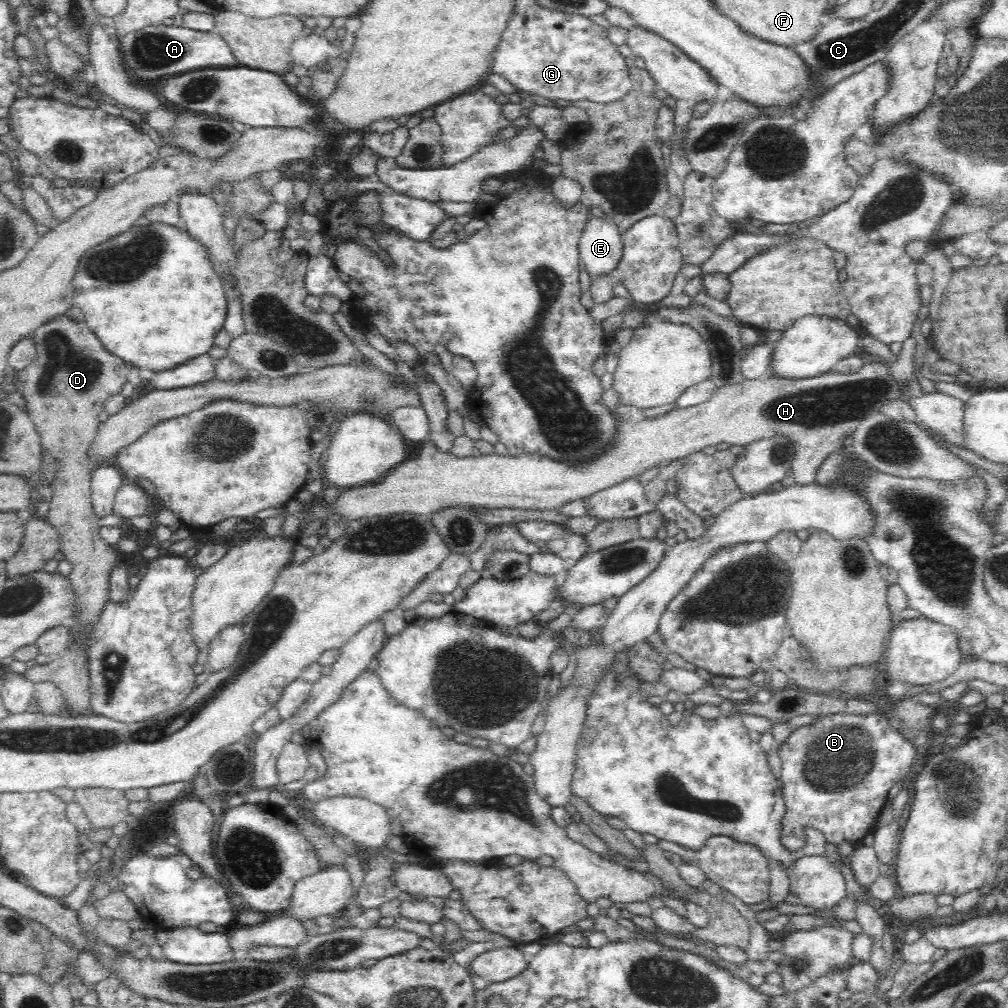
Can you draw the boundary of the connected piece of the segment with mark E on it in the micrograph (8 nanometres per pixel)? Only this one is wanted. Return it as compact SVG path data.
M592 217L579 240L581 269L592 278L612 274L622 258L622 235L611 220Z

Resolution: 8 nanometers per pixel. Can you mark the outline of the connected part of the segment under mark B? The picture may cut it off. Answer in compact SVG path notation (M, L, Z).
M870 713L869 715L854 716L851 714L831 714L823 715L821 719L809 726L802 726L794 729L781 747L778 749L779 756L782 760L781 778L779 779L784 803L786 803L786 818L782 820L782 845L786 849L798 849L803 846L804 837L801 833L805 827L812 827L824 834L826 841L837 845L844 841L849 841L851 844L859 840L866 840L872 830L875 828L876 821L888 801L888 793L896 782L903 780L906 773L909 772L912 762L916 756L916 745L908 740L903 733L898 729L892 717L884 716L883 714Z

